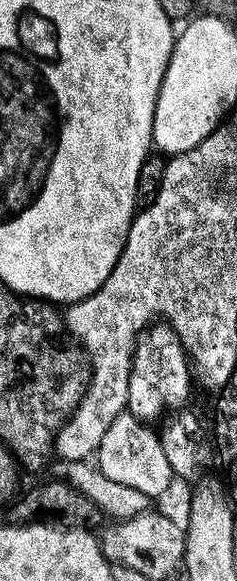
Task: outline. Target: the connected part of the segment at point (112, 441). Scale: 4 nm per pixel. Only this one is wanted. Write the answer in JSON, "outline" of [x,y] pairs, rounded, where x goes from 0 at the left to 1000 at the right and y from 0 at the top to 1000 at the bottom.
{"outline":[[[544,707],[473,721],[473,735],[439,742],[439,756],[405,781],[405,806],[456,818],[456,824],[489,824],[489,831],[523,831],[523,838],[565,838],[574,845],[608,845],[616,855],[662,859],[738,819],[726,804],[709,804],[709,783],[692,783],[679,750],[633,738],[646,737],[620,726]]]}

